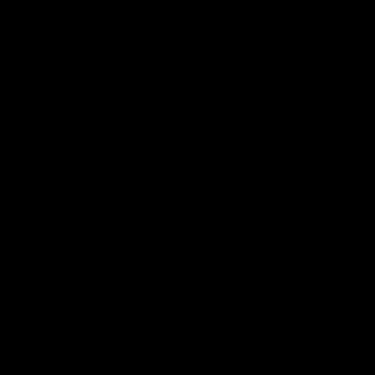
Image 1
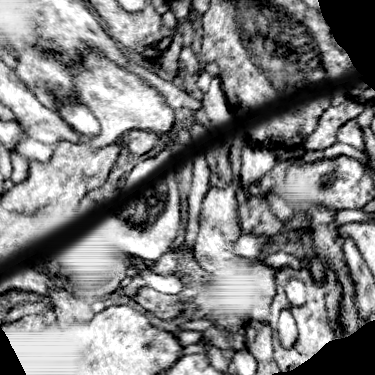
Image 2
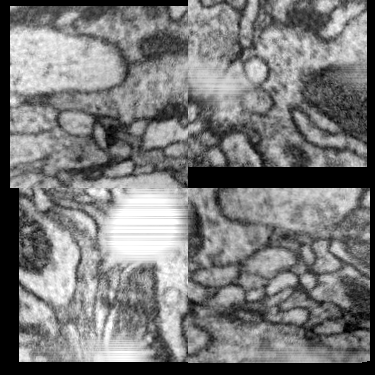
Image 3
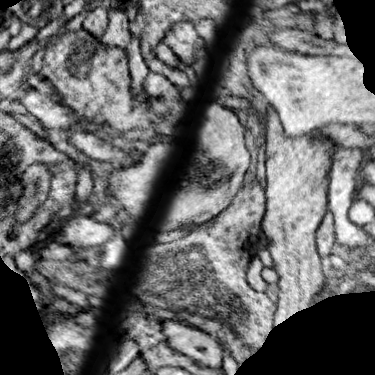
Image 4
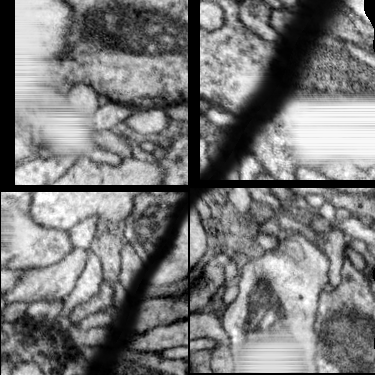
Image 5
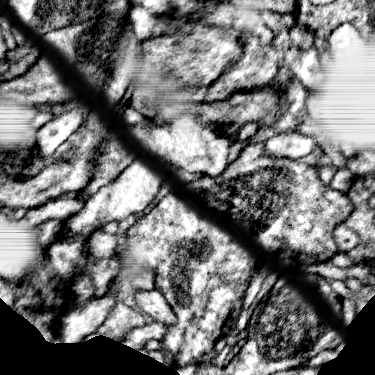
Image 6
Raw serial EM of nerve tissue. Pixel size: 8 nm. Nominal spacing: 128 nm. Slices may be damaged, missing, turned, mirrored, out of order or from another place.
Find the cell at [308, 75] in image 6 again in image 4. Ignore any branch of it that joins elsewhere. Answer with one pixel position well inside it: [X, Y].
[193, 342]

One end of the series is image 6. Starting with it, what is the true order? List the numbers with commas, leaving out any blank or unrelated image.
6, 4, 2, 5, 3

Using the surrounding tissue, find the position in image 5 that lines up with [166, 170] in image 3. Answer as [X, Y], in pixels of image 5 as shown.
[176, 154]

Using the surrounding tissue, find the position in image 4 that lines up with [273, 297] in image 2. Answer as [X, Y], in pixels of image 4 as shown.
[59, 188]

